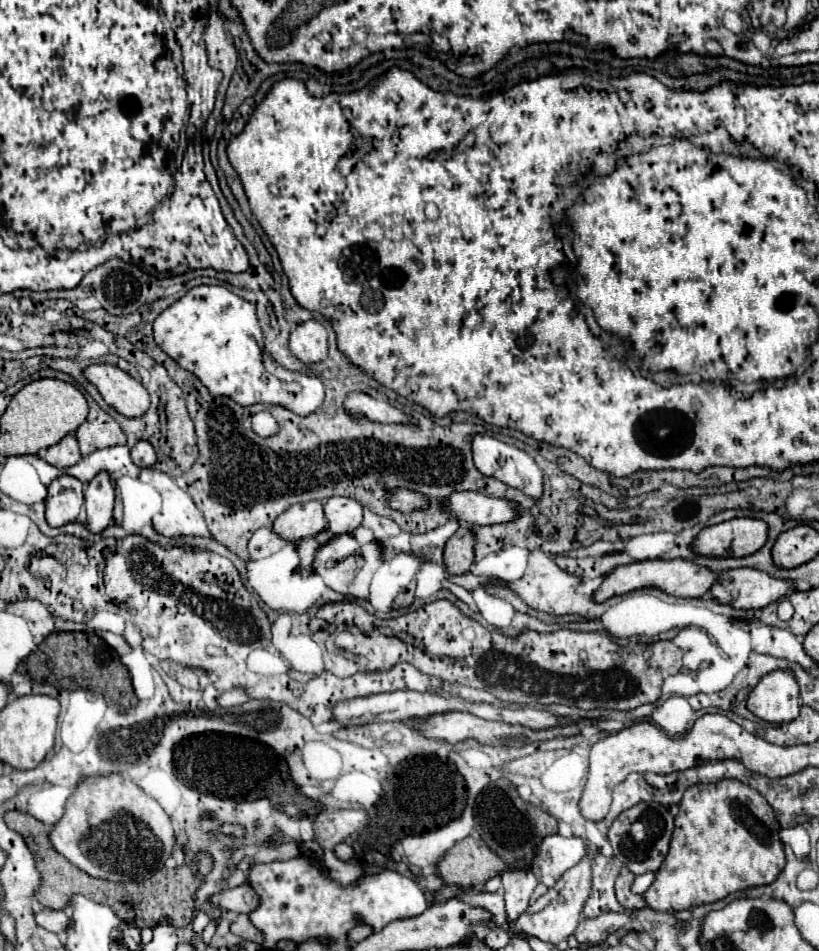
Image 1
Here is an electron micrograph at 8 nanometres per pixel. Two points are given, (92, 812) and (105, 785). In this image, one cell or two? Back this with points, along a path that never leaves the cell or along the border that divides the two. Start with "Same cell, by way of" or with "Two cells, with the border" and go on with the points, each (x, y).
Same cell, by way of (103, 800)

